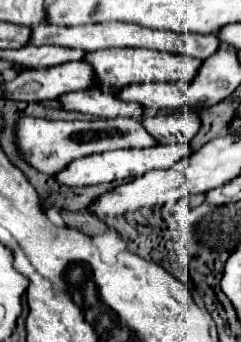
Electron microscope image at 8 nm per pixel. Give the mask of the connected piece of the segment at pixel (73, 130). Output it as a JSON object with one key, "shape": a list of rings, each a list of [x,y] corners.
{"shape":[[[22,118],[18,122],[18,144],[24,158],[40,172],[58,174],[76,158],[100,154],[118,148],[150,148],[158,142],[144,130],[138,120],[114,118],[114,120],[92,120],[92,122],[52,122],[40,118]]]}

